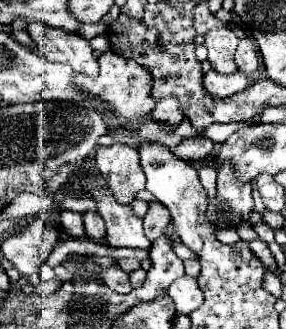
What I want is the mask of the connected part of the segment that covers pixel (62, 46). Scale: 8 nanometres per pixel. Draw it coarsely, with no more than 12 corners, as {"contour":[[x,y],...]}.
{"contour":[[29,22],[39,52],[75,72],[97,74],[89,40]]}

